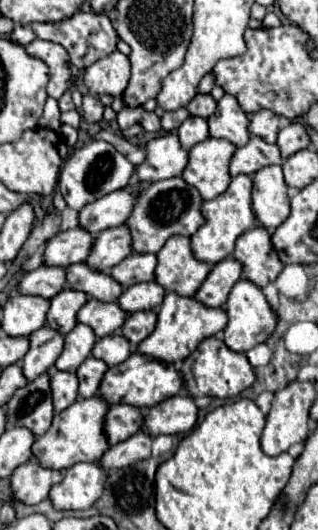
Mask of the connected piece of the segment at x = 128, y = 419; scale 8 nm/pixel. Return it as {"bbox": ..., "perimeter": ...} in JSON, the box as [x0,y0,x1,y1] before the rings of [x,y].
{"bbox":[104,405,142,445],"perimeter":[[[110,405],[104,415],[104,435],[108,445],[116,445],[126,437],[132,437],[142,427],[140,409],[130,409],[130,405]]]}

